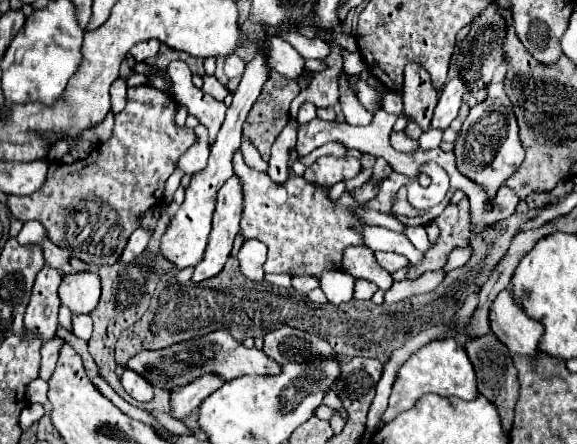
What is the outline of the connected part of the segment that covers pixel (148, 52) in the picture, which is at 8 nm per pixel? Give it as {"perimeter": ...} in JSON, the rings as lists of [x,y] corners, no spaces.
{"perimeter":[[[148,40],[148,42],[138,42],[136,46],[132,46],[130,54],[136,62],[144,62],[146,58],[154,58],[156,52],[160,50],[160,42],[156,40]]]}

